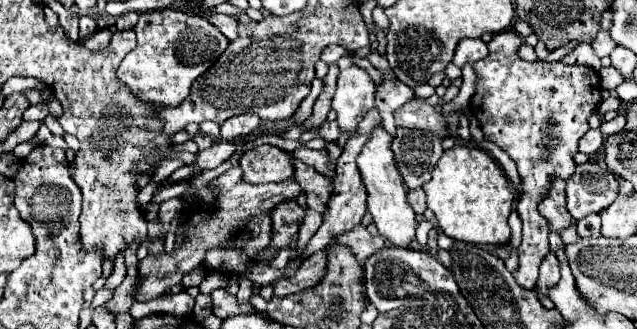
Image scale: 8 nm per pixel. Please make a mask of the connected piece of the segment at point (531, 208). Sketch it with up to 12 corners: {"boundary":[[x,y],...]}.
{"boundary":[[506,30],[472,112],[518,166],[516,282],[550,254],[538,200],[568,180],[602,102],[590,66],[524,62]]}

